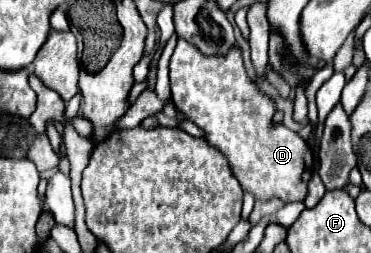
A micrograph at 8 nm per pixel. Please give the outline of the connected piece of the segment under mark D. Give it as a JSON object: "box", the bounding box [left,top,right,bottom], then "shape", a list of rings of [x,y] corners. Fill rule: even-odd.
{"box":[169,39,313,203],"shape":[[[179,39],[169,69],[175,107],[203,129],[209,145],[227,157],[231,173],[243,191],[251,193],[257,201],[281,199],[289,203],[305,199],[307,183],[313,175],[313,153],[295,131],[273,121],[277,111],[275,101],[259,89],[255,79],[249,79],[239,45],[223,57],[211,57],[201,55],[197,47]]]}

